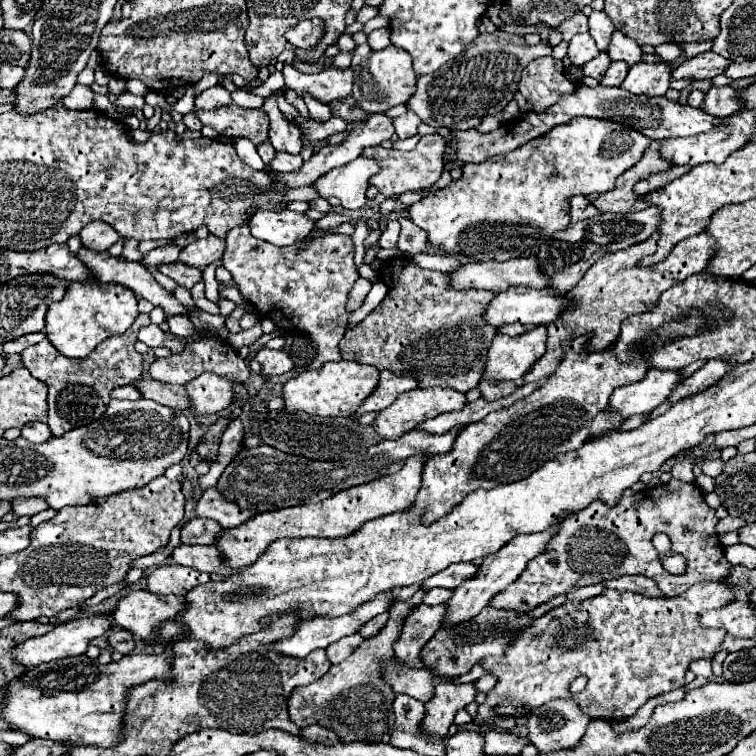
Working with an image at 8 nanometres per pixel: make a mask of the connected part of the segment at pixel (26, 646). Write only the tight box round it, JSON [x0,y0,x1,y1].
[11,617,111,667]

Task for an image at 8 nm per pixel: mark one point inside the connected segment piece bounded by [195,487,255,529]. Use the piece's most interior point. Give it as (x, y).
(211, 505)

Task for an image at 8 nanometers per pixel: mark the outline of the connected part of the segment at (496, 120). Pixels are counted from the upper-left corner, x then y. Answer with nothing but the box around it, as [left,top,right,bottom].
[477,113,501,133]

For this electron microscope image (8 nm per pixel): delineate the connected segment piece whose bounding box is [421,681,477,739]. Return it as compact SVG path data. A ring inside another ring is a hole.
M437 681L433 689L433 697L425 703L425 717L421 721L421 733L429 737L445 737L453 717L459 709L471 703L477 695L473 683L453 685L445 681Z

